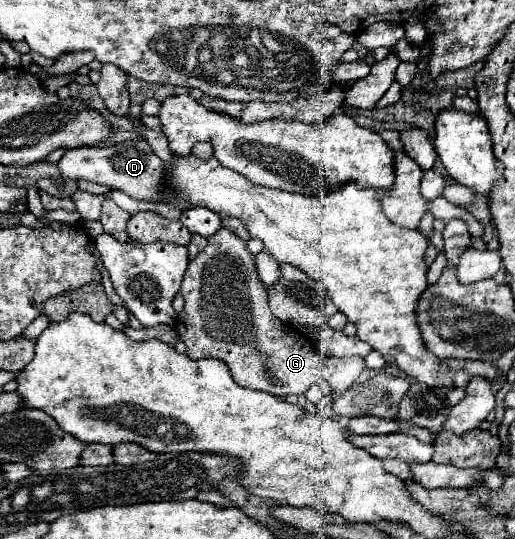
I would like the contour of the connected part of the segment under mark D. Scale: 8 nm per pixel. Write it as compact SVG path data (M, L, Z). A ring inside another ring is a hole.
M126 140L112 146L82 146L70 148L58 162L58 172L66 180L90 180L122 190L136 200L150 200L160 192L160 176L164 176L164 162L152 152L146 140Z

